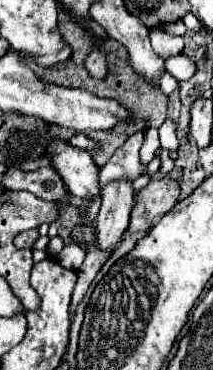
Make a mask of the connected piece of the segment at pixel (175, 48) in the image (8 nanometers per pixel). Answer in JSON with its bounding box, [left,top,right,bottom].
[151,30,183,60]

